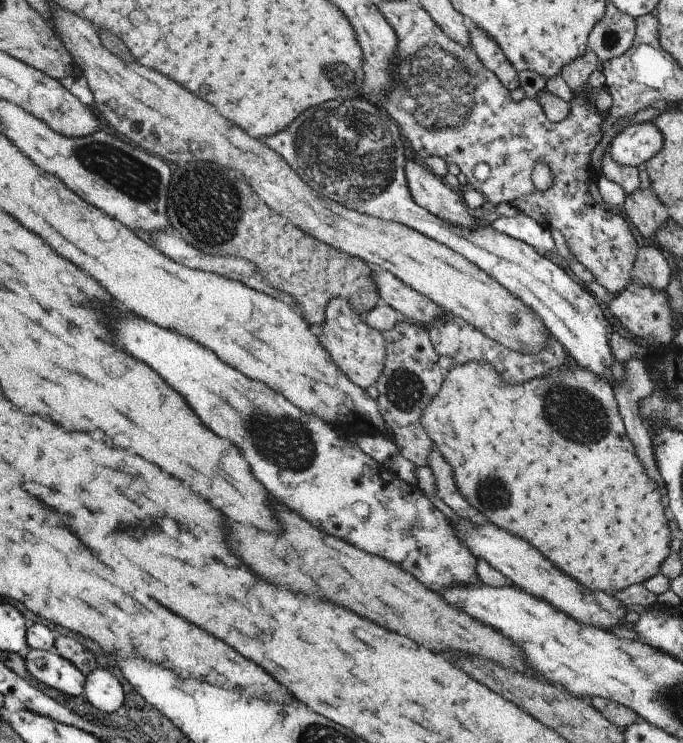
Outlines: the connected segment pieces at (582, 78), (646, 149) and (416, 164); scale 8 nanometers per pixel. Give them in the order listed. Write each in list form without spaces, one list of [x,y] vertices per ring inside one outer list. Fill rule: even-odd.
[[[588,48],[582,55],[572,59],[561,68],[560,75],[566,81],[574,94],[588,90],[588,77],[594,70],[600,68],[598,55]]]
[[[652,121],[630,125],[610,144],[611,157],[624,166],[638,167],[649,161],[664,146],[664,137]]]
[[[415,157],[406,161],[405,179],[414,202],[430,213],[453,225],[467,229],[478,227],[478,221],[468,213],[463,197],[447,187],[442,177],[435,175]]]

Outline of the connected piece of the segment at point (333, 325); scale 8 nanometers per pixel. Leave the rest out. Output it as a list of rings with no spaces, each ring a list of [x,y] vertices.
[[[336,297],[329,300],[325,308],[325,319],[320,342],[326,351],[330,353],[332,360],[339,366],[340,370],[359,387],[368,388],[379,379],[384,368],[386,356],[384,335],[374,327],[365,322],[364,315],[357,313],[348,299]]]

